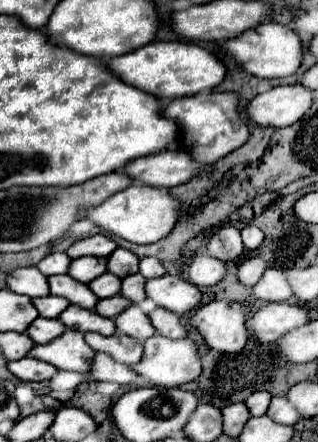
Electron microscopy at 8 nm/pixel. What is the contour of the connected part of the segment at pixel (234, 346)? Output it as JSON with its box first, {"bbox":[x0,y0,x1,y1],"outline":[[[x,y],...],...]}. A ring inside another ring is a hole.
{"bbox":[188,301,246,353],"outline":[[[214,301],[196,309],[188,325],[192,325],[212,351],[238,353],[246,345],[246,313],[240,303]]]}

